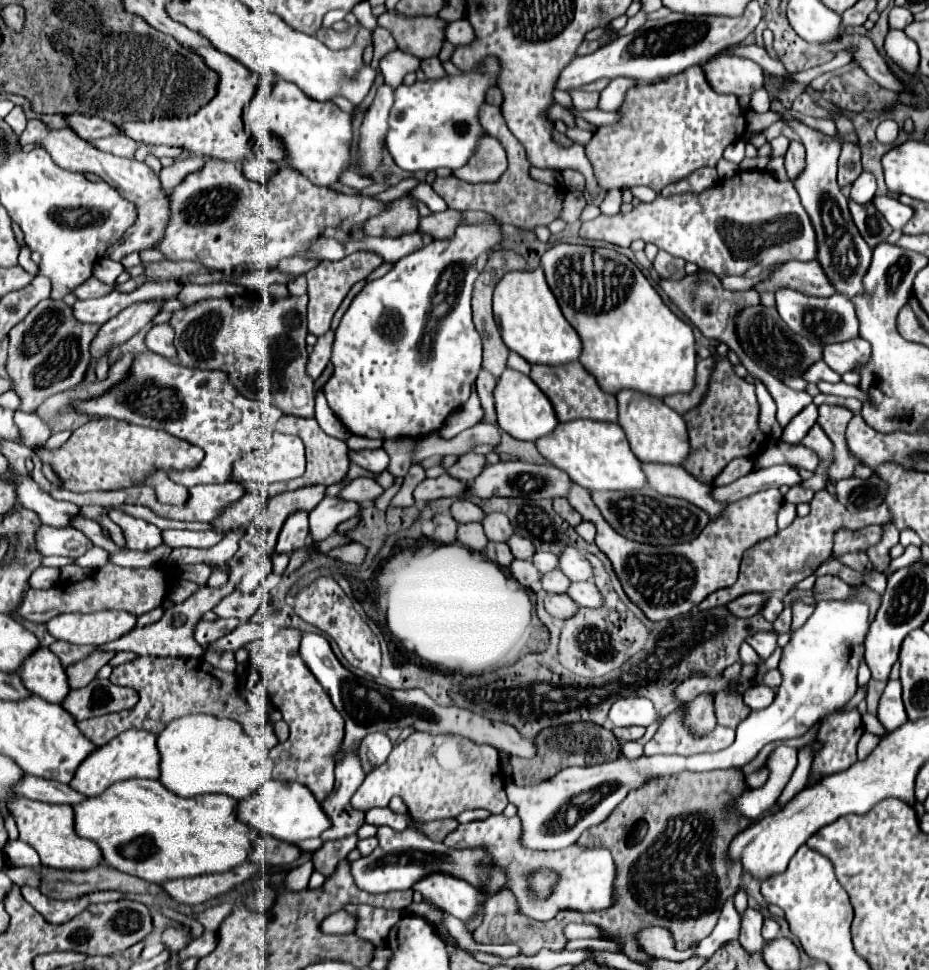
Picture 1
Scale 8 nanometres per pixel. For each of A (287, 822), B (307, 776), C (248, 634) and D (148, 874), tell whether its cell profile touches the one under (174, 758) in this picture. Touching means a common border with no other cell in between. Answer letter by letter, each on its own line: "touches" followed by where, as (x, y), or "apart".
A: touches (255, 790)
B: touches (272, 763)
C: apart
D: touches (194, 797)

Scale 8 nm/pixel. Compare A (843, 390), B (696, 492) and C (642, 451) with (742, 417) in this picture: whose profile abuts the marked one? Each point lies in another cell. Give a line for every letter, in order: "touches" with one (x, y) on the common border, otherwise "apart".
A: apart
B: touches (694, 477)
C: touches (687, 438)

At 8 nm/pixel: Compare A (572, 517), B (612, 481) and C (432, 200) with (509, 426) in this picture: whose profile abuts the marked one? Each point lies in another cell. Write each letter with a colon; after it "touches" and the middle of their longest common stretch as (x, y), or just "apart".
A: apart
B: touches (548, 433)
C: apart

